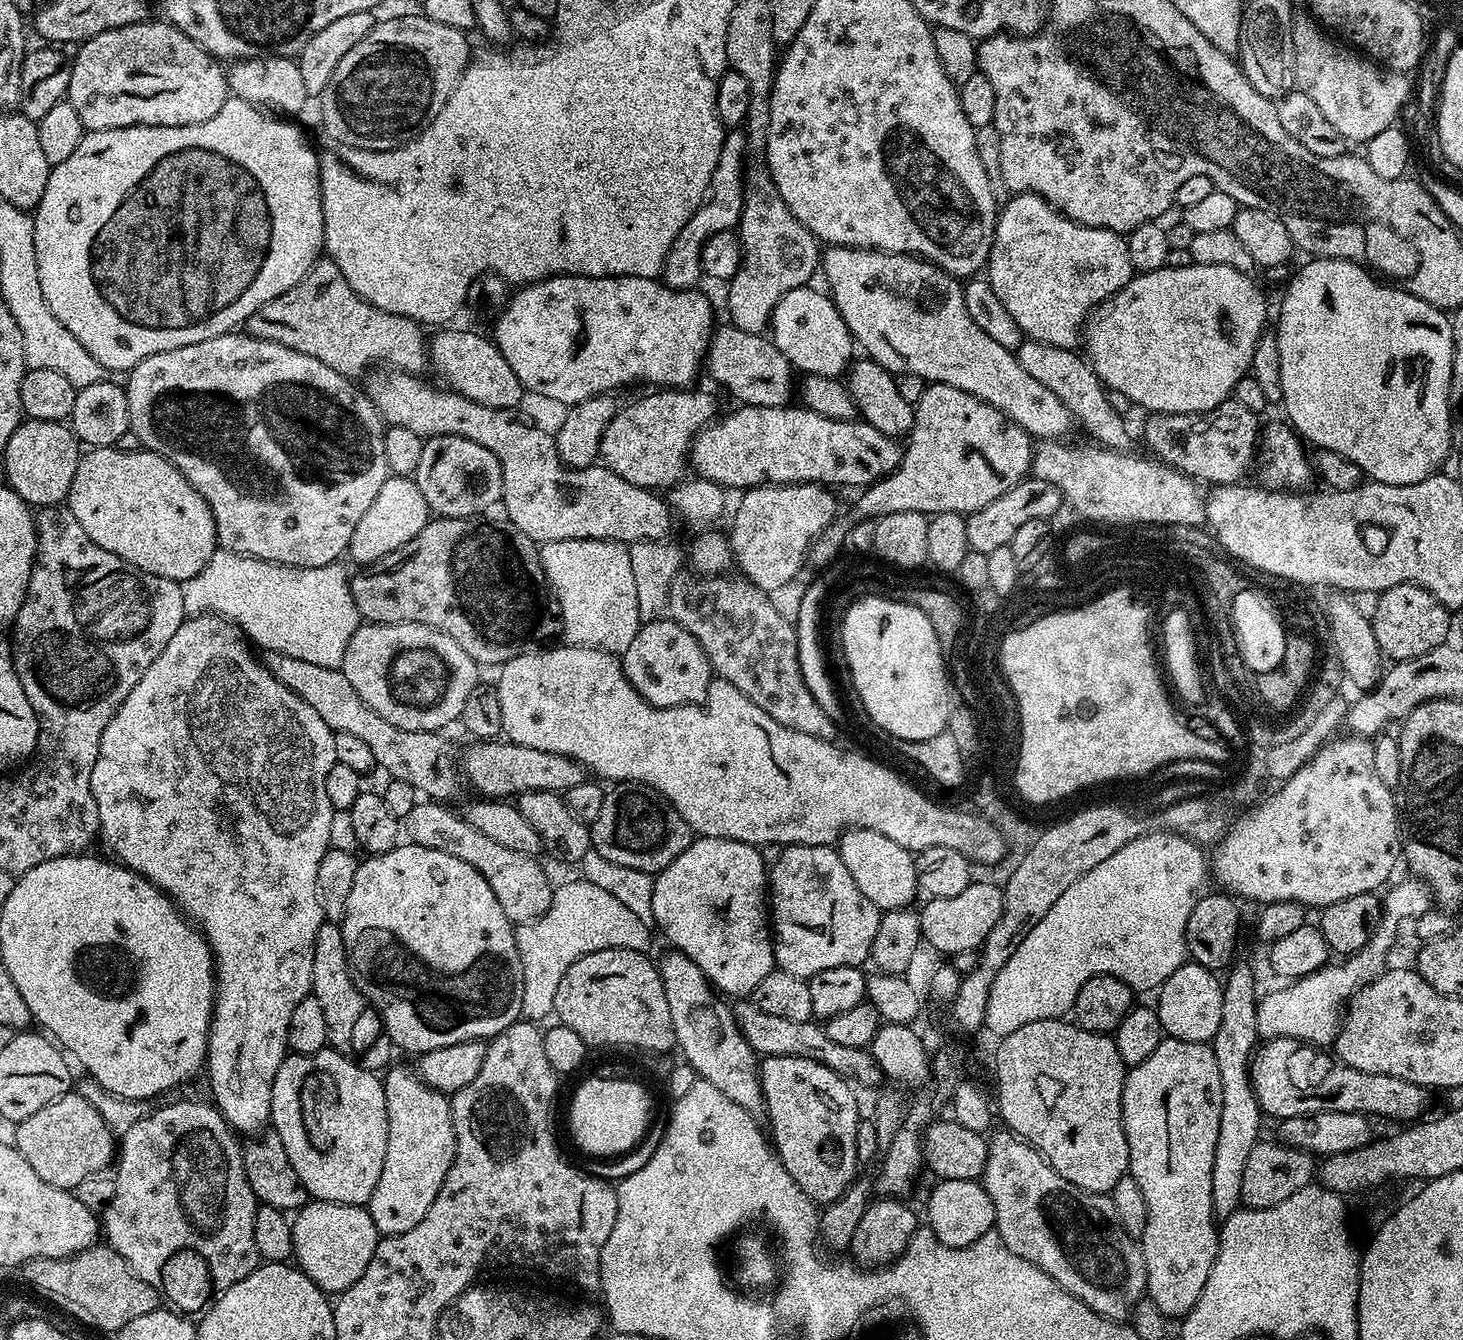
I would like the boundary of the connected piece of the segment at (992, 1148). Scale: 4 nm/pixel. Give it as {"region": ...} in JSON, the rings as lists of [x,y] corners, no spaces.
{"region":[[[1000,1130],[996,1137],[988,1140],[988,1157],[986,1170],[982,1177],[986,1194],[990,1194],[990,1202],[994,1202],[996,1226],[994,1231],[1018,1254],[1018,1258],[1026,1258],[1038,1270],[1050,1274],[1058,1286],[1062,1286],[1074,1298],[1086,1302],[1090,1310],[1102,1314],[1108,1320],[1127,1321],[1136,1308],[1139,1300],[1145,1299],[1146,1262],[1139,1243],[1122,1230],[1122,1222],[1118,1222],[1118,1214],[1114,1214],[1114,1202],[1111,1195],[1099,1192],[1084,1192],[1078,1186],[1066,1182],[1062,1174],[1058,1174],[1048,1161],[1019,1136]]]}

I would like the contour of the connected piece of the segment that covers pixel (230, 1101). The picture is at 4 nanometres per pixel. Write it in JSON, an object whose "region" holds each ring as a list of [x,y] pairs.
{"region":[[[205,614],[185,619],[174,638],[166,642],[166,650],[150,662],[150,670],[138,678],[138,686],[126,694],[126,702],[118,706],[114,718],[102,730],[102,742],[98,746],[98,758],[90,774],[92,797],[98,806],[99,835],[112,847],[111,855],[132,872],[146,878],[160,891],[165,892],[172,903],[200,932],[212,947],[216,1001],[212,1004],[212,1021],[208,1027],[208,1059],[206,1077],[212,1087],[214,1107],[224,1116],[228,1127],[240,1132],[263,1133],[272,1118],[272,1095],[278,1066],[289,1055],[288,1031],[290,1017],[298,1002],[312,991],[314,970],[314,946],[321,924],[325,923],[324,911],[318,902],[316,883],[318,866],[330,847],[330,818],[334,809],[326,798],[326,774],[336,763],[334,733],[321,716],[294,690],[282,686],[259,659],[252,657],[253,649],[243,632],[229,620],[215,614]]]}

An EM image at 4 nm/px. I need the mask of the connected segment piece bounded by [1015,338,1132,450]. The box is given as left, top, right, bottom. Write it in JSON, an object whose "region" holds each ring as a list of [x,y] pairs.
{"region":[[[1026,338],[1015,353],[1018,362],[1022,362],[1022,370],[1031,374],[1037,382],[1042,382],[1042,386],[1046,386],[1046,390],[1050,390],[1050,394],[1054,394],[1062,406],[1066,406],[1073,421],[1079,427],[1081,424],[1093,436],[1091,439],[1097,445],[1113,450],[1131,449],[1132,436],[1124,425],[1125,417],[1110,406],[1109,389],[1100,381],[1091,363],[1081,353],[1079,356],[1079,351]]]}

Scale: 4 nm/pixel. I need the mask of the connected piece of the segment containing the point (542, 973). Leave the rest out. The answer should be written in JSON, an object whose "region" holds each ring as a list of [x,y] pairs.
{"region":[[[575,878],[569,884],[564,884],[555,889],[552,894],[552,901],[546,910],[546,914],[542,914],[531,924],[517,924],[516,929],[516,945],[518,946],[518,954],[520,955],[520,965],[522,966],[522,1013],[527,1019],[533,1022],[543,1021],[544,1015],[549,1015],[554,1006],[554,994],[558,994],[558,982],[562,982],[562,974],[566,974],[566,970],[574,962],[578,962],[578,958],[582,958],[586,954],[594,954],[598,950],[610,950],[611,948],[625,947],[626,942],[636,942],[632,940],[648,940],[652,936],[653,929],[646,922],[642,922],[642,918],[637,918],[627,906],[622,906],[622,902],[618,902],[618,898],[614,898],[610,894],[606,894],[606,890],[601,890],[600,887],[594,886],[588,880],[583,878]]]}

